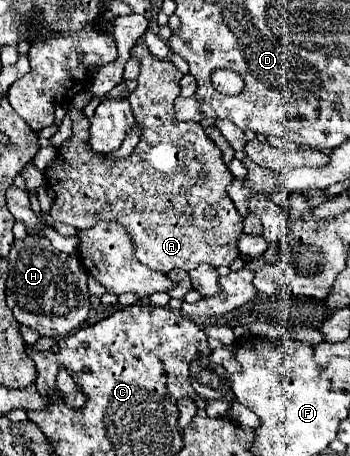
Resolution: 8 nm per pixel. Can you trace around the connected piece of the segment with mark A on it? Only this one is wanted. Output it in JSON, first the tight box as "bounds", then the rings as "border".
{"bounds":[46,43,242,273],"border":[[[138,43],[132,49],[132,57],[140,59],[140,75],[138,87],[130,93],[128,101],[132,105],[132,113],[136,123],[142,125],[140,143],[126,159],[110,159],[102,153],[88,149],[90,123],[82,109],[70,107],[68,115],[72,119],[72,135],[66,139],[52,165],[46,169],[46,179],[50,189],[54,191],[54,205],[50,209],[50,217],[58,223],[72,225],[76,229],[88,229],[98,221],[116,221],[124,227],[124,231],[132,237],[136,259],[142,265],[148,265],[152,271],[170,273],[172,269],[196,269],[200,263],[208,265],[230,265],[238,257],[236,241],[242,235],[242,217],[234,209],[226,187],[232,181],[228,165],[222,161],[220,149],[194,121],[178,121],[174,117],[174,99],[180,95],[180,79],[182,73],[174,67],[172,61],[160,61],[154,57],[148,47]]]}

